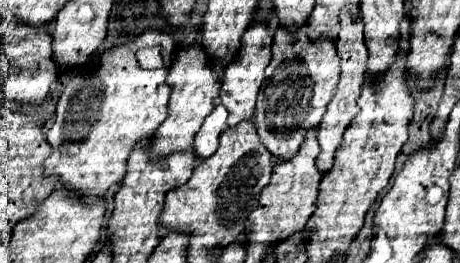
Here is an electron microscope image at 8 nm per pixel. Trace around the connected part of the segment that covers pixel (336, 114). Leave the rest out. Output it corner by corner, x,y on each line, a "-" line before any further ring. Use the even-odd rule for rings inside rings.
343,16
339,40
337,40
337,52
341,58
341,80
339,80
337,92
329,104
329,110
327,110
321,126
317,128
317,140
321,146
321,154
317,156
317,170
321,174
327,174
333,168
335,152
343,144
343,132
351,126
355,112
359,112
357,98
361,94
361,86
365,84
365,68
367,68
367,48
363,42
363,22
359,18
351,20
351,16

